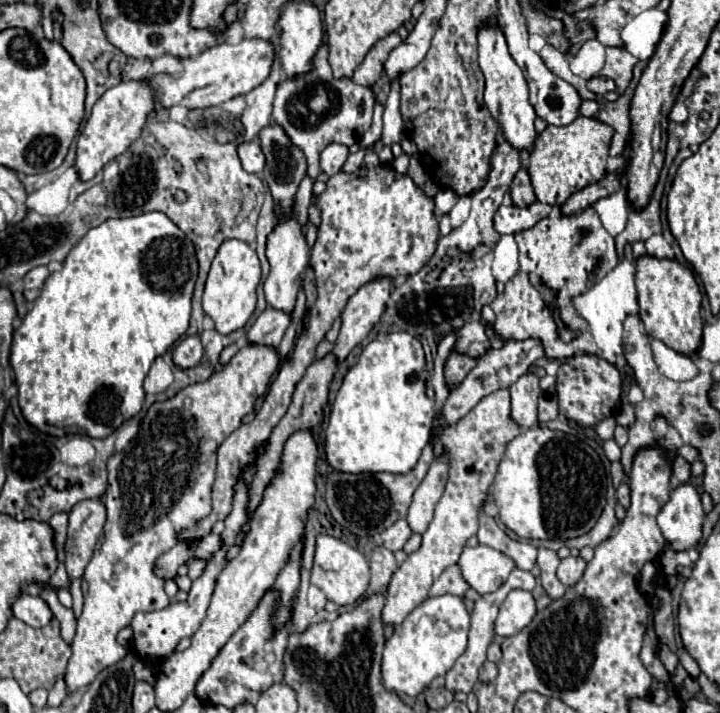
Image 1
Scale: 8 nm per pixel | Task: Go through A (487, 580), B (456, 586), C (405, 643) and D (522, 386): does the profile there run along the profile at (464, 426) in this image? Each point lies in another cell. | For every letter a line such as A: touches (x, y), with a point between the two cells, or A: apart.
A: touches (460, 553)
B: touches (438, 577)
C: touches (410, 612)
D: touches (510, 411)

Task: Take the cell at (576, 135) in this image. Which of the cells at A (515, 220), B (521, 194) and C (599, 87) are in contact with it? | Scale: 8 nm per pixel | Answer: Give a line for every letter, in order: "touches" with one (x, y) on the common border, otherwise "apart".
A: touches (546, 203)
B: touches (531, 183)
C: apart

